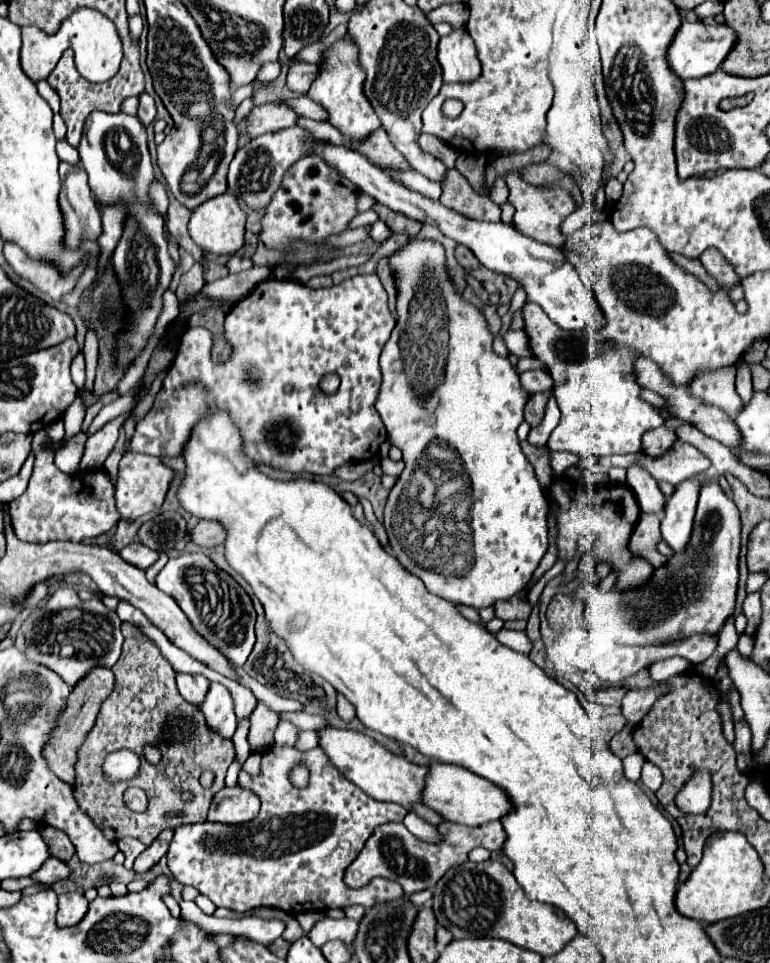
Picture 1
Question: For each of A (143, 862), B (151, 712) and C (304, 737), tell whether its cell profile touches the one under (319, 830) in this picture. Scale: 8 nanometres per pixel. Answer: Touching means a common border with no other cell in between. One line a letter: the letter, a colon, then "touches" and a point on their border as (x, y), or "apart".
A: touches (170, 842)
B: touches (190, 824)
C: touches (306, 750)

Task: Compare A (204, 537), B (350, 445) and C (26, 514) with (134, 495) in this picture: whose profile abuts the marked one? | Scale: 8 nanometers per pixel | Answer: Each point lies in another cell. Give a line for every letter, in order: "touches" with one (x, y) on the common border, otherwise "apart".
A: apart
B: touches (143, 453)
C: touches (114, 501)

